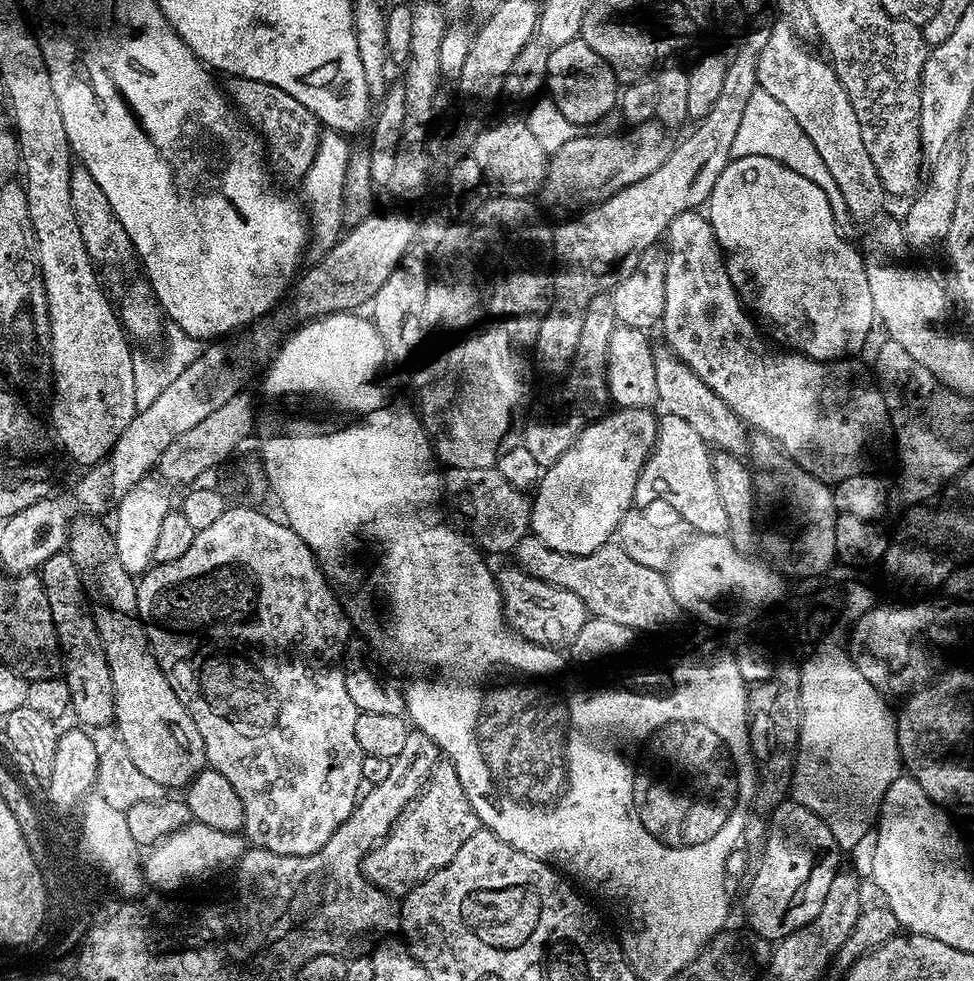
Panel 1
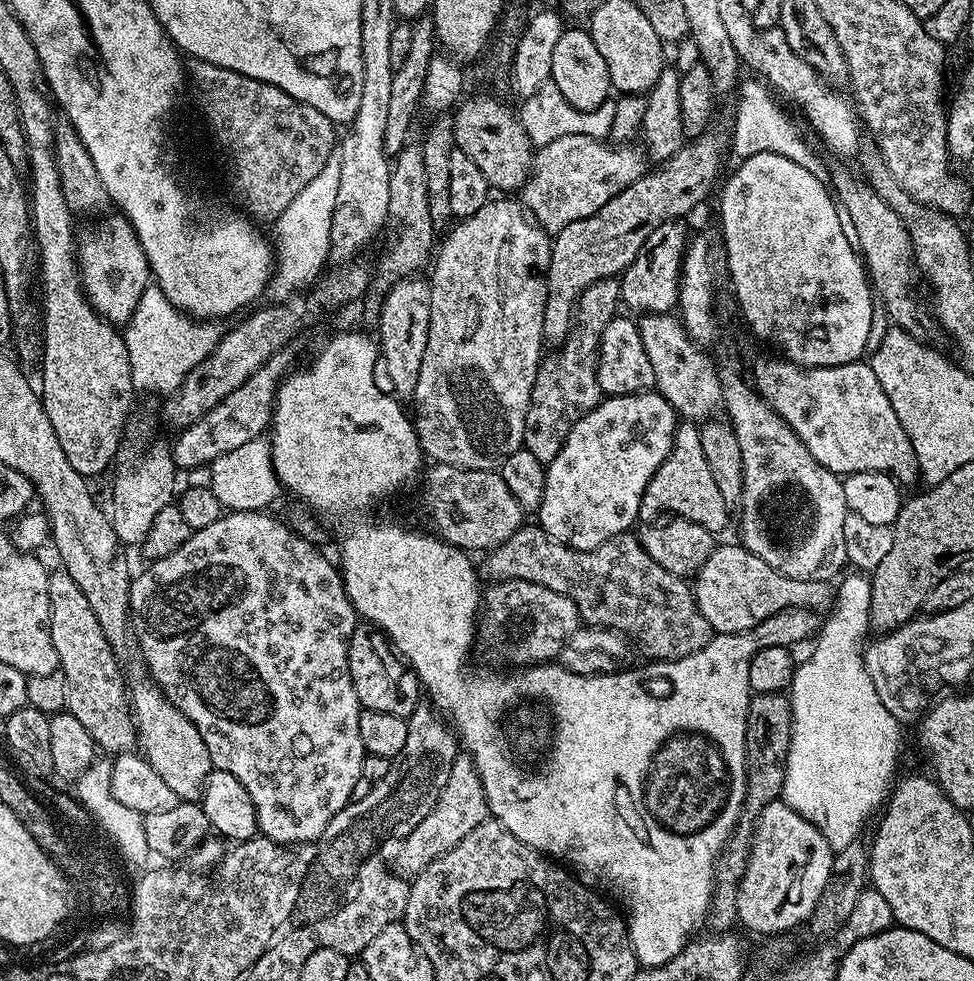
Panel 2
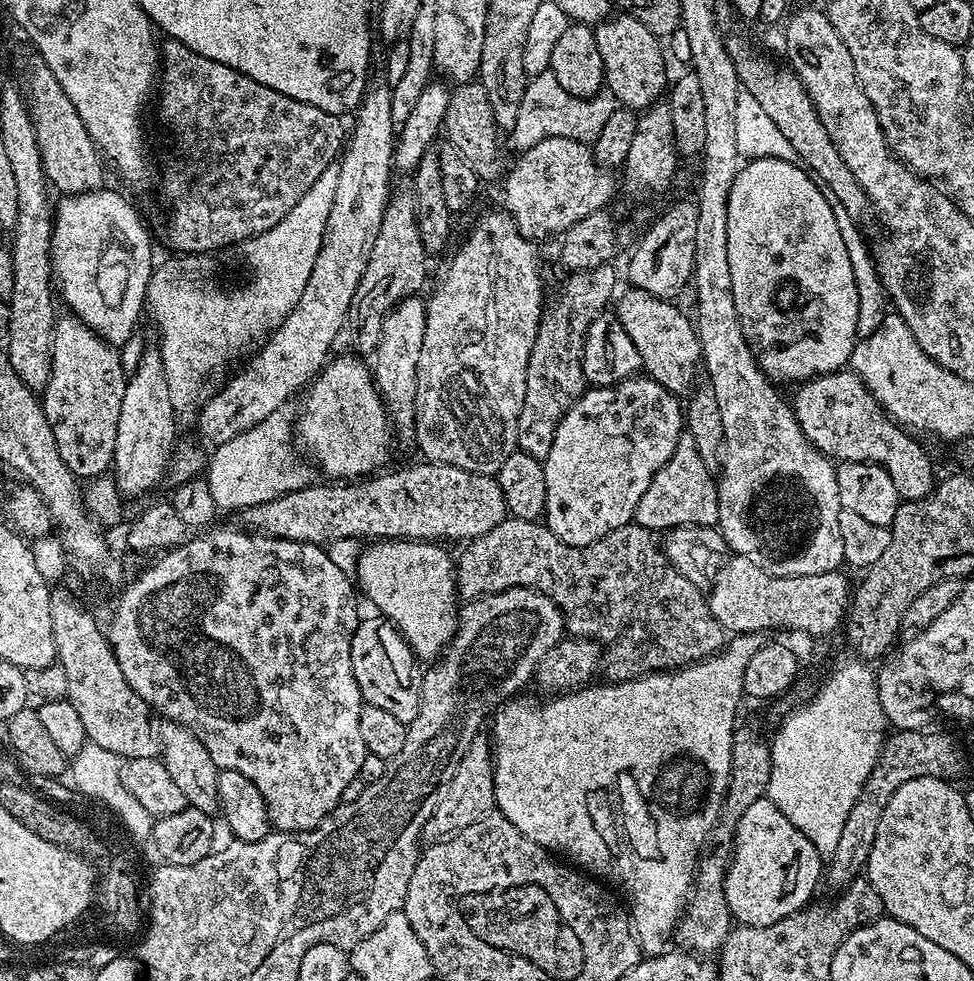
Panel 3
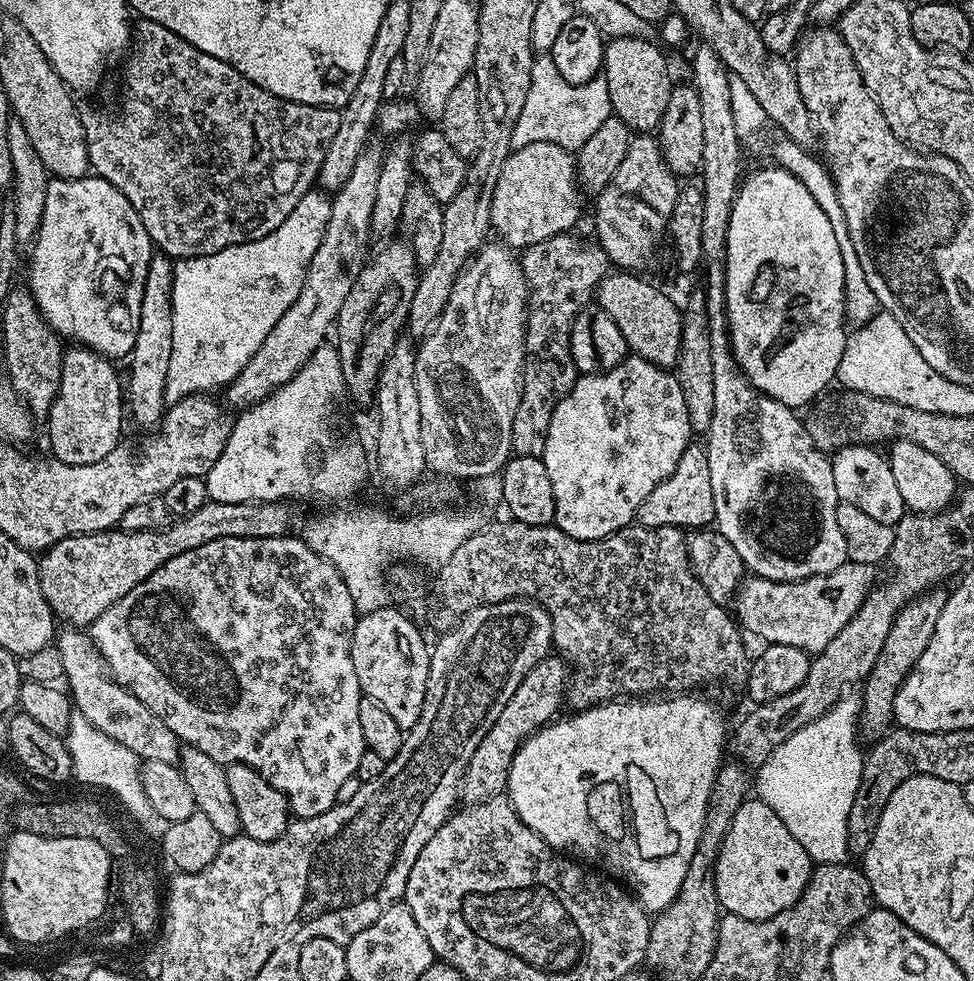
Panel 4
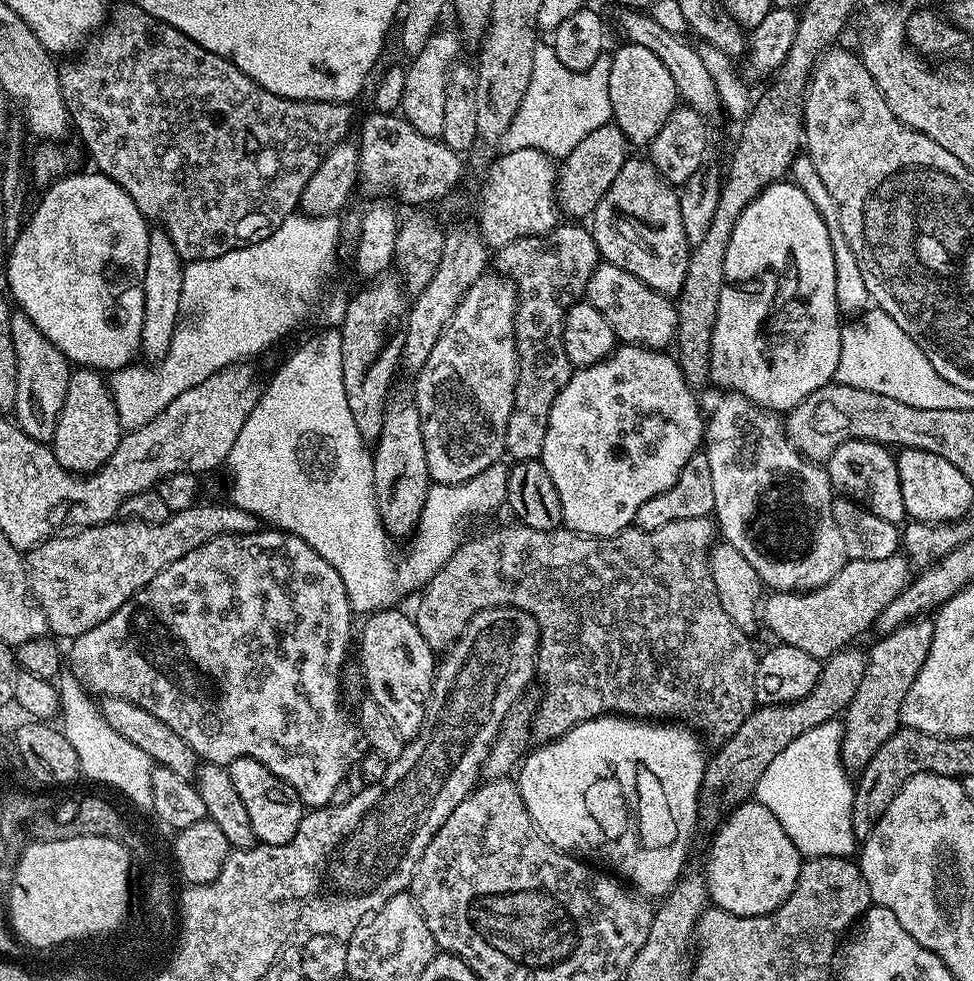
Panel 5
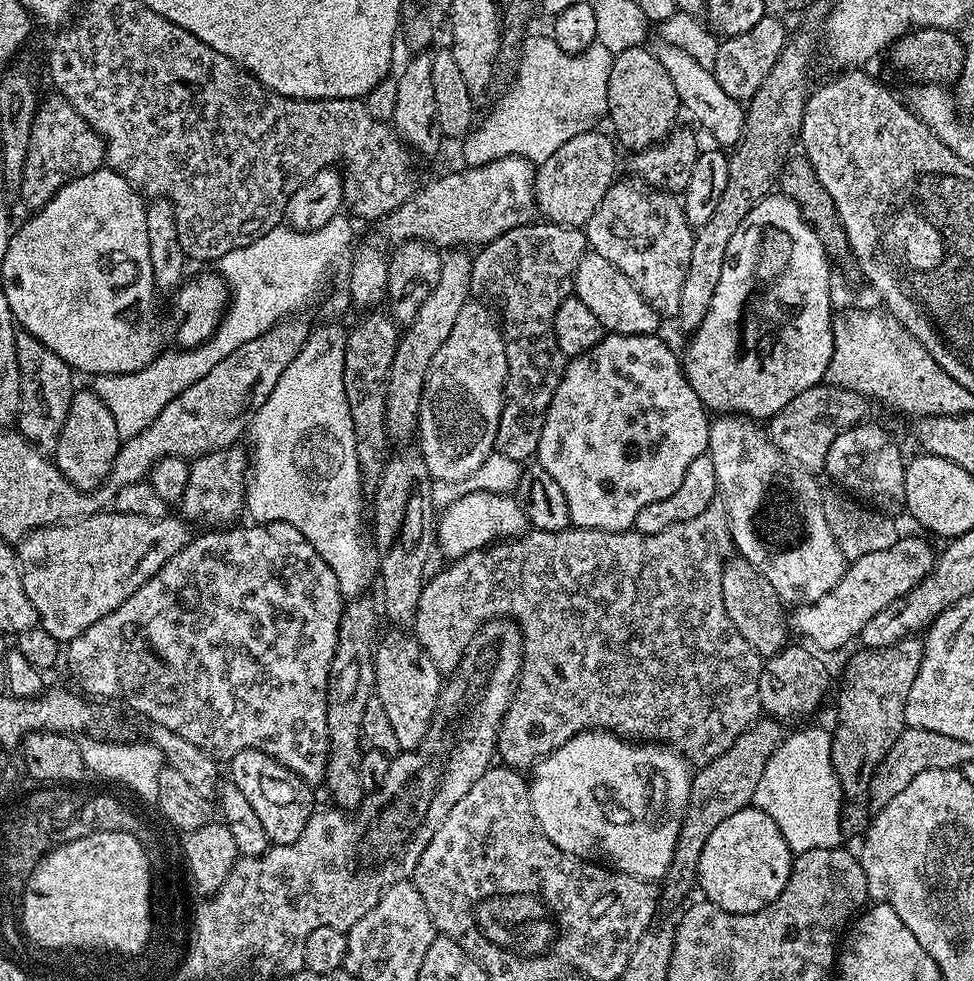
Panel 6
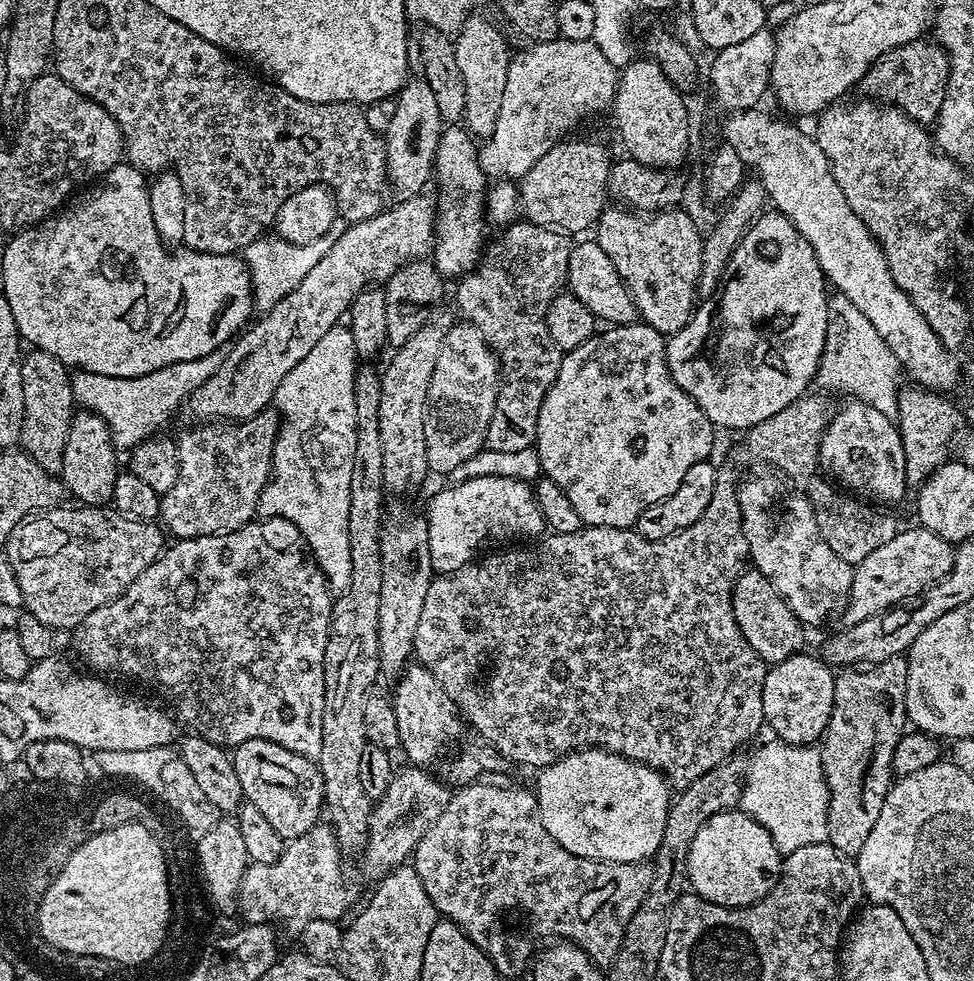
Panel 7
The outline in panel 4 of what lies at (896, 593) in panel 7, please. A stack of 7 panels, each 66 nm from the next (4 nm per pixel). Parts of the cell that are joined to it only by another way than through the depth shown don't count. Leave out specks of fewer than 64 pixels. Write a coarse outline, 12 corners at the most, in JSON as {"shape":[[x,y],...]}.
{"shape":[[874,564],[778,582],[749,575],[734,619],[815,654],[878,583]]}

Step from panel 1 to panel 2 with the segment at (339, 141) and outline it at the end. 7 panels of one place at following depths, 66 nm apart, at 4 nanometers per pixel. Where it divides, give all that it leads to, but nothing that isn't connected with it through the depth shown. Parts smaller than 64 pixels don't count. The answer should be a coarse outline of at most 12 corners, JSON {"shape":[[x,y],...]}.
{"shape":[[339,155],[274,222],[272,300],[329,263]]}

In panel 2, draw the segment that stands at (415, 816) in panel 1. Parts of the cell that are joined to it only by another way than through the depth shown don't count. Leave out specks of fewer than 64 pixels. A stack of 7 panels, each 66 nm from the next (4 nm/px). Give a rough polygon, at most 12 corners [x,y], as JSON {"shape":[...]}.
{"shape":[[457,758],[394,853],[415,878],[489,819],[476,765]]}

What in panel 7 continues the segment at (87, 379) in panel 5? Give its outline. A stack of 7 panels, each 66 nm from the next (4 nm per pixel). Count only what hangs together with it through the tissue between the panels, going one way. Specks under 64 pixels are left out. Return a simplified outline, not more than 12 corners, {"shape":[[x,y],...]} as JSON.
{"shape":[[98,414],[70,422],[62,470],[67,495],[104,506],[118,450]]}

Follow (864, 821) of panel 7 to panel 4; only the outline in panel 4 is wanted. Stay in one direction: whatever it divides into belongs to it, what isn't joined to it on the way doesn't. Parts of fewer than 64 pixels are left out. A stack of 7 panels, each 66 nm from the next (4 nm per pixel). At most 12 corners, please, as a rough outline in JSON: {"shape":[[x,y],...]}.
{"shape":[[933,586],[894,618],[863,681],[859,731],[879,738],[894,698],[930,646],[949,589]]}

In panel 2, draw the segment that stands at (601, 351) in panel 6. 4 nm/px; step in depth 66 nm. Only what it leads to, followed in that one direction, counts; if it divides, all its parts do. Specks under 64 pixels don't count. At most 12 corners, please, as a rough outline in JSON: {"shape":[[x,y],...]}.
{"shape":[[601,399],[546,465],[539,528],[594,550],[637,523],[678,417]]}

